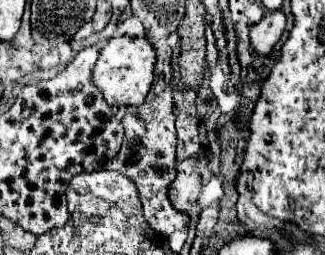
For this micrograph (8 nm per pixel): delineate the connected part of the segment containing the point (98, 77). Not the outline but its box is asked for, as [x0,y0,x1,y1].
[91,36,155,108]

